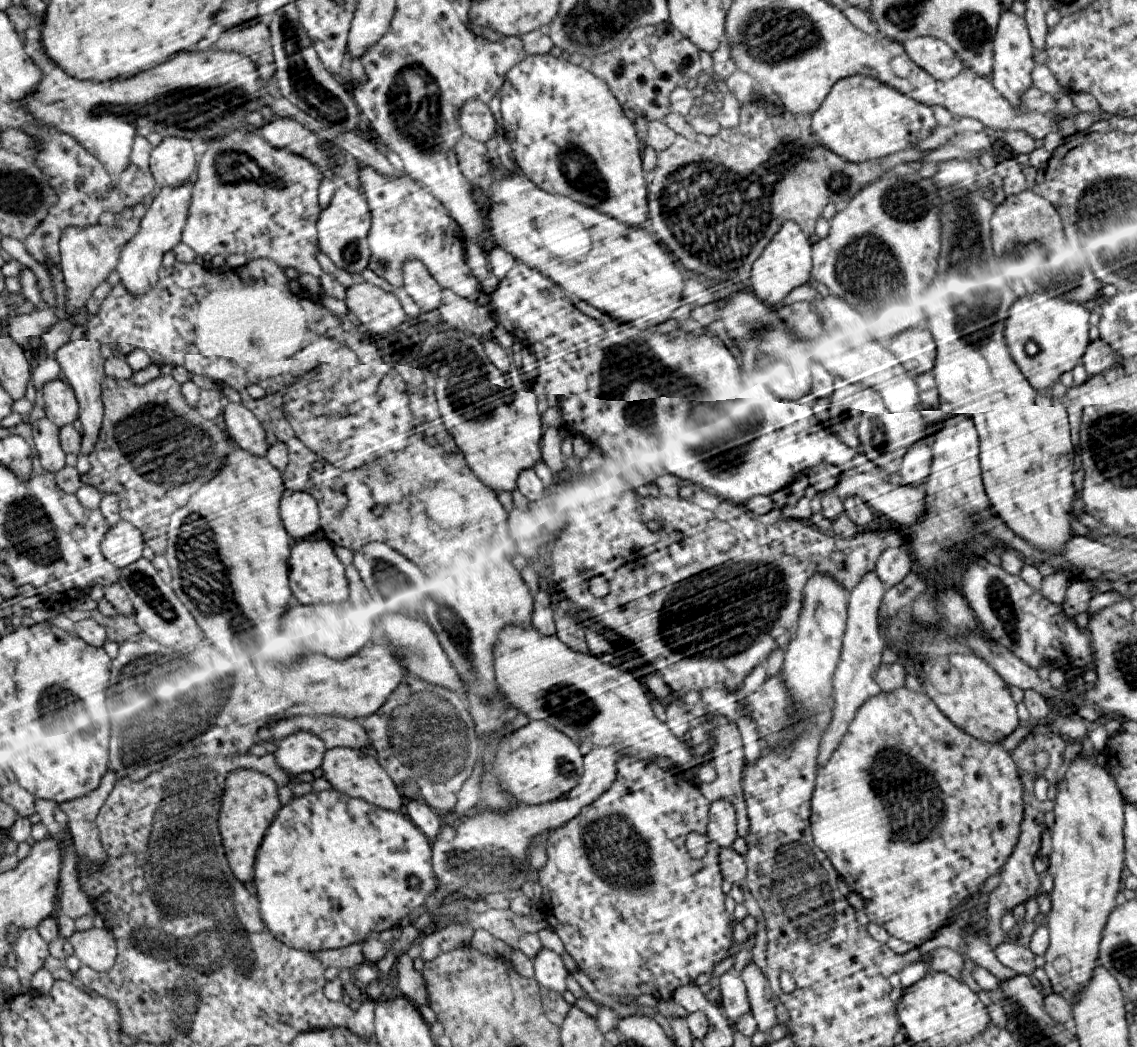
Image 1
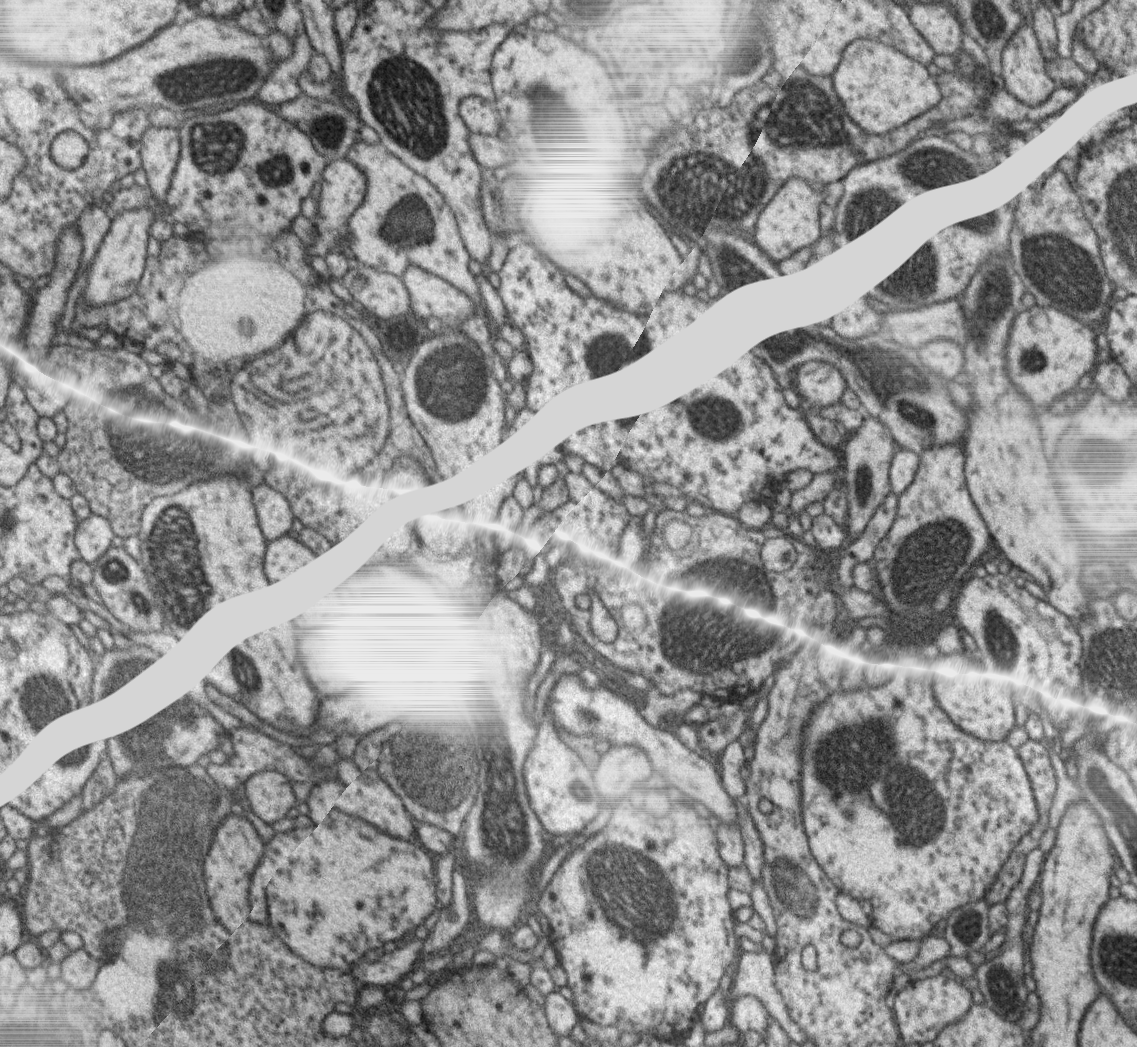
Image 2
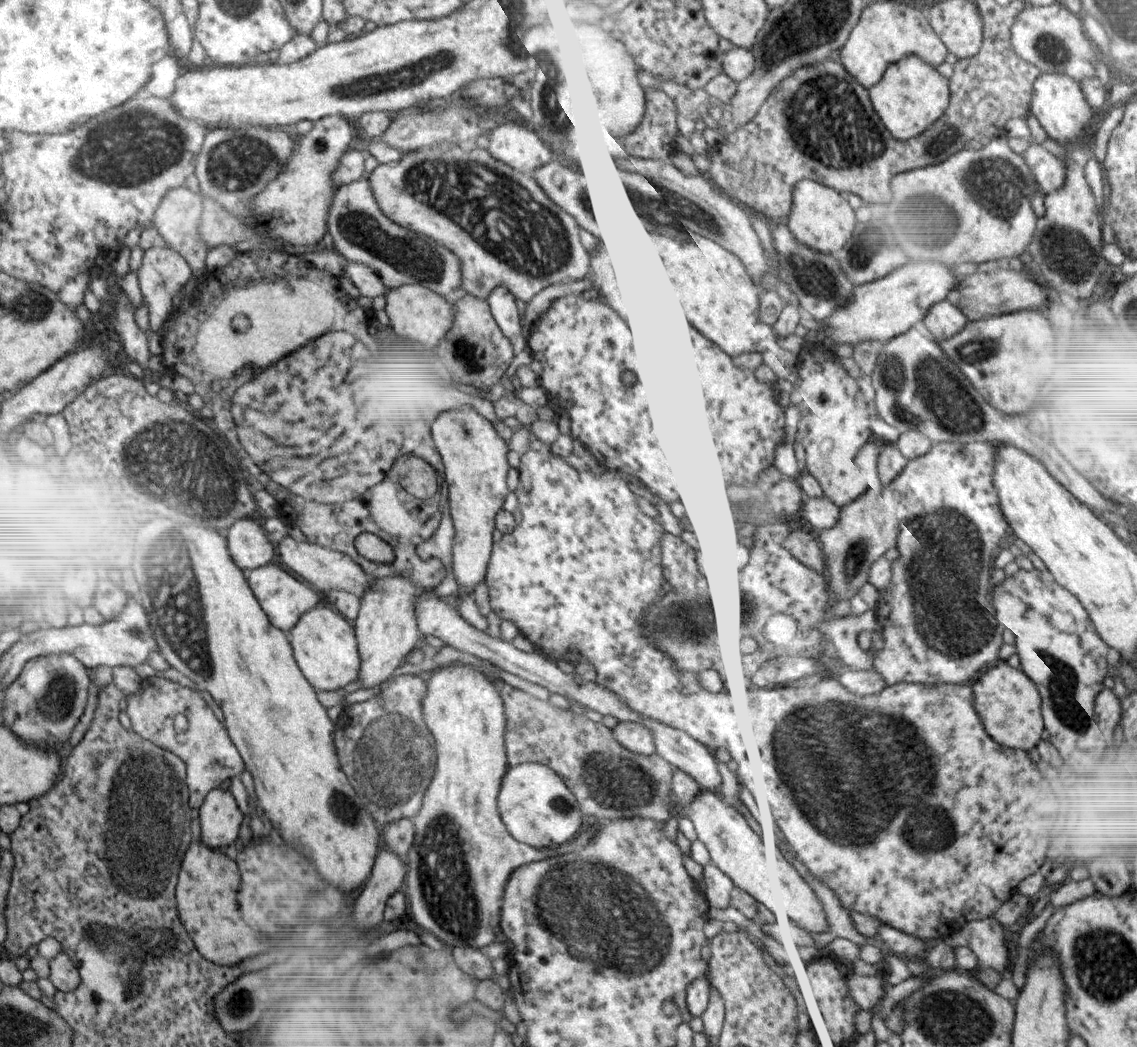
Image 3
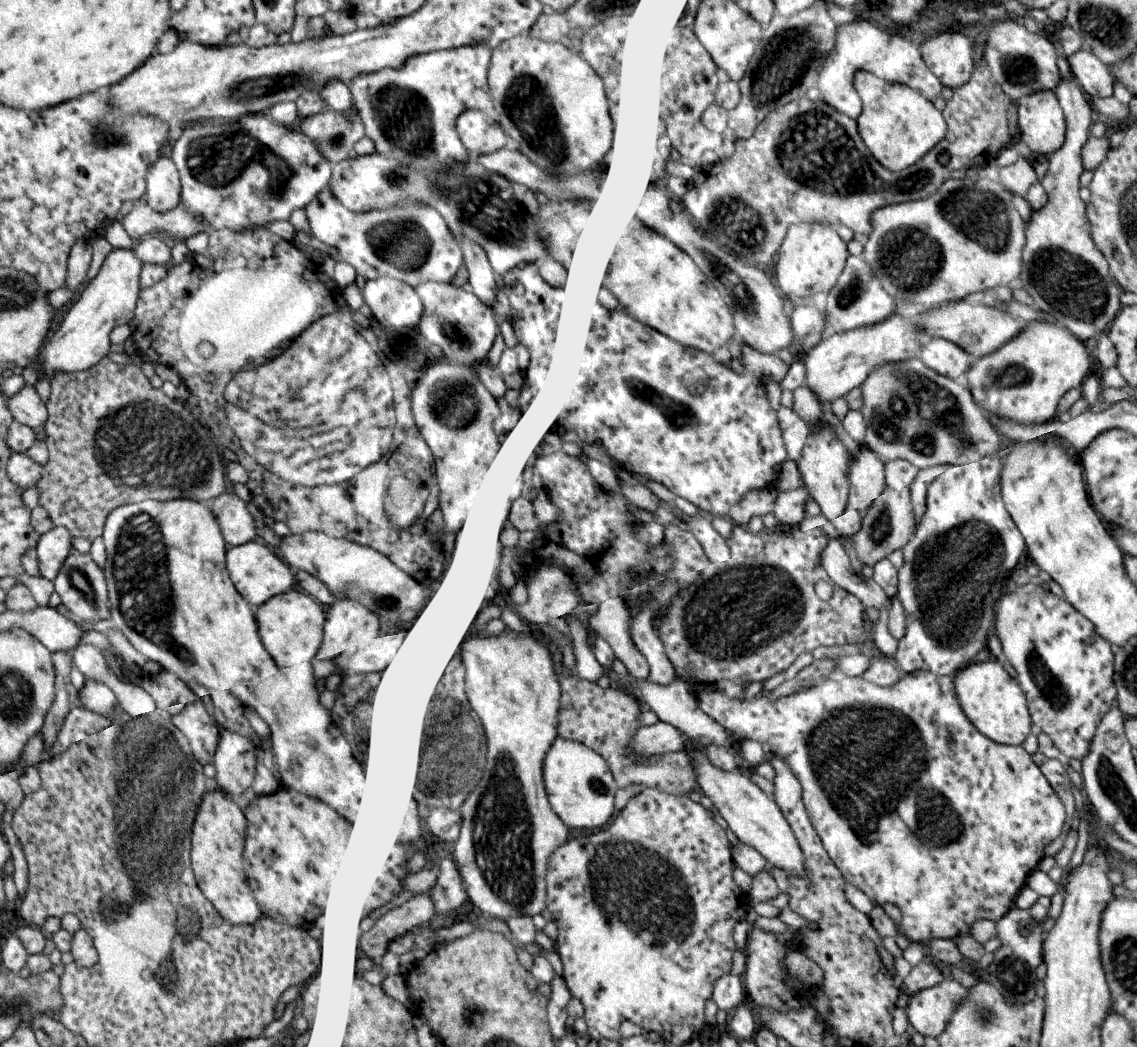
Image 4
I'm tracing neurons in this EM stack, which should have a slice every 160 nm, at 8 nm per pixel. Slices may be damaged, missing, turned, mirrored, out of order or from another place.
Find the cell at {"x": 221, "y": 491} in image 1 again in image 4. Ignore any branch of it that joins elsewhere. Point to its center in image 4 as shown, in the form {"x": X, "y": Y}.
{"x": 173, "y": 600}

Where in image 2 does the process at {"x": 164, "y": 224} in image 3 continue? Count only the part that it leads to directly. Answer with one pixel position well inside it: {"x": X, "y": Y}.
{"x": 161, "y": 151}

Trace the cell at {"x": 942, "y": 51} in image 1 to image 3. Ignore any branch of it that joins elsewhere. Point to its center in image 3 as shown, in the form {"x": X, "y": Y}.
{"x": 956, "y": 23}

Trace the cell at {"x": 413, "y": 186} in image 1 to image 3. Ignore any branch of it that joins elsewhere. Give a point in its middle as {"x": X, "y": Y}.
{"x": 363, "y": 235}

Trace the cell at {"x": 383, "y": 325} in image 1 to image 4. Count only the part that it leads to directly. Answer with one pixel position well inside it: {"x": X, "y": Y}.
{"x": 392, "y": 303}

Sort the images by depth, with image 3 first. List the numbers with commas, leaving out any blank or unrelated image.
3, 4, 2, 1

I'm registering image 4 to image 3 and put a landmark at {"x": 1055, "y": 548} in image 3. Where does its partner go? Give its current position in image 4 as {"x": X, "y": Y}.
{"x": 1065, "y": 572}

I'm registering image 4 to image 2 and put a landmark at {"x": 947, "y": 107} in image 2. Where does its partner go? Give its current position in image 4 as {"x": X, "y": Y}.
{"x": 965, "y": 146}

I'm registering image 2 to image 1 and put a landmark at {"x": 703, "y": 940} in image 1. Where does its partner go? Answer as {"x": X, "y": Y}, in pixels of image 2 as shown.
{"x": 708, "y": 954}

